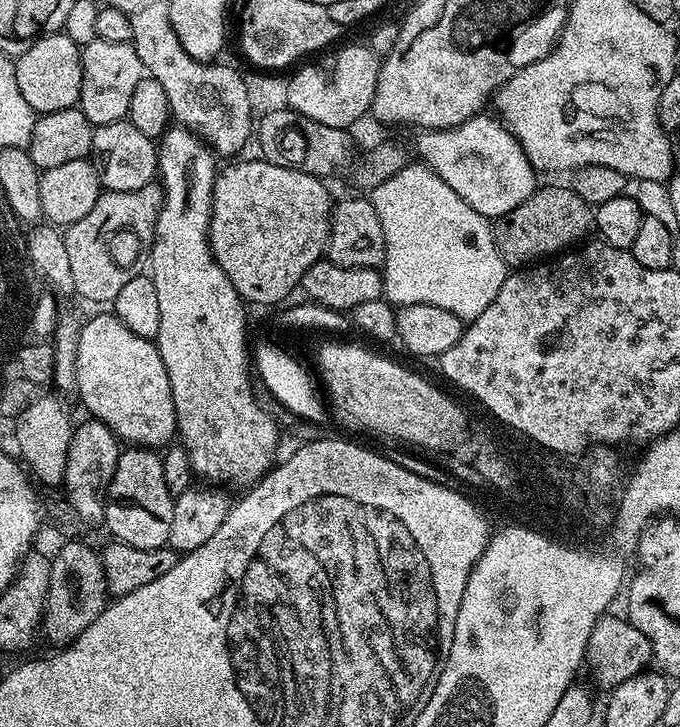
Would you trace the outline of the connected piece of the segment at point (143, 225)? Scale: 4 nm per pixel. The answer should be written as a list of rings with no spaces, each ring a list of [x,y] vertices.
[[[153,182],[133,192],[101,191],[98,202],[78,222],[67,225],[63,229],[66,242],[66,254],[70,261],[70,278],[74,278],[75,295],[84,300],[93,300],[96,304],[114,302],[122,291],[122,286],[130,282],[130,278],[141,275],[145,271],[146,261],[152,251],[152,242],[156,239],[156,223],[158,214],[164,205],[164,190],[159,183]]]

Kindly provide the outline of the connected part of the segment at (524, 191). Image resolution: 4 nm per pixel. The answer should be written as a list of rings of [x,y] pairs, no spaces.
[[[495,115],[471,116],[457,128],[424,130],[417,136],[420,136],[416,140],[416,152],[420,155],[417,157],[446,182],[466,206],[474,206],[478,214],[489,218],[510,214],[514,206],[522,206],[538,187],[536,169],[526,158],[515,134],[509,132]]]

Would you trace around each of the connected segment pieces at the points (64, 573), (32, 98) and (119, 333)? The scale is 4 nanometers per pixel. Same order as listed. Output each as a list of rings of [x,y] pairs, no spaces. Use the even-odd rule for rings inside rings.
[[[80,542],[66,543],[51,557],[50,583],[41,631],[54,644],[66,646],[73,642],[82,630],[98,618],[107,607],[104,567],[96,550]]]
[[[58,31],[51,36],[41,36],[26,51],[15,57],[18,90],[22,90],[22,98],[30,102],[33,112],[43,114],[79,105],[82,90],[81,51],[82,48],[63,31]]]
[[[114,314],[92,316],[80,325],[76,392],[81,402],[88,407],[87,415],[110,426],[116,439],[121,442],[138,448],[160,450],[177,439],[174,398],[170,390],[168,371],[162,362],[160,352],[153,341],[134,334],[134,330],[126,330],[126,326],[122,326],[122,322]]]

